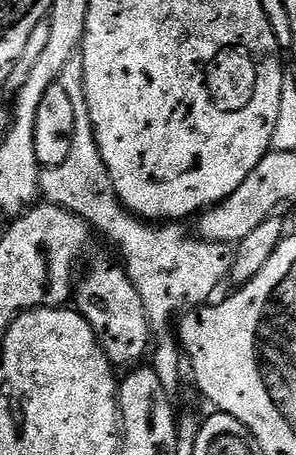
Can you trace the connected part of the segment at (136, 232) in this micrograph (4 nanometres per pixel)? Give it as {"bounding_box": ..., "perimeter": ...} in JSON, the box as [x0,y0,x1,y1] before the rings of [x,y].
{"bounding_box":[38,51,235,399],"perimeter":[[[80,51],[68,59],[67,66],[58,76],[58,85],[67,92],[75,111],[75,134],[68,159],[64,159],[56,175],[39,176],[38,188],[41,196],[49,204],[59,205],[61,209],[76,214],[95,234],[103,233],[122,252],[121,264],[128,279],[132,279],[132,287],[136,287],[140,299],[144,299],[144,311],[150,320],[150,331],[153,334],[152,368],[167,395],[172,399],[177,398],[177,393],[184,386],[180,375],[180,361],[184,353],[177,336],[171,332],[176,325],[175,319],[205,306],[205,301],[222,284],[227,284],[232,271],[235,246],[219,241],[204,241],[197,235],[186,237],[181,224],[151,223],[125,209],[112,187],[108,167],[96,143],[84,91],[84,59]]]}

